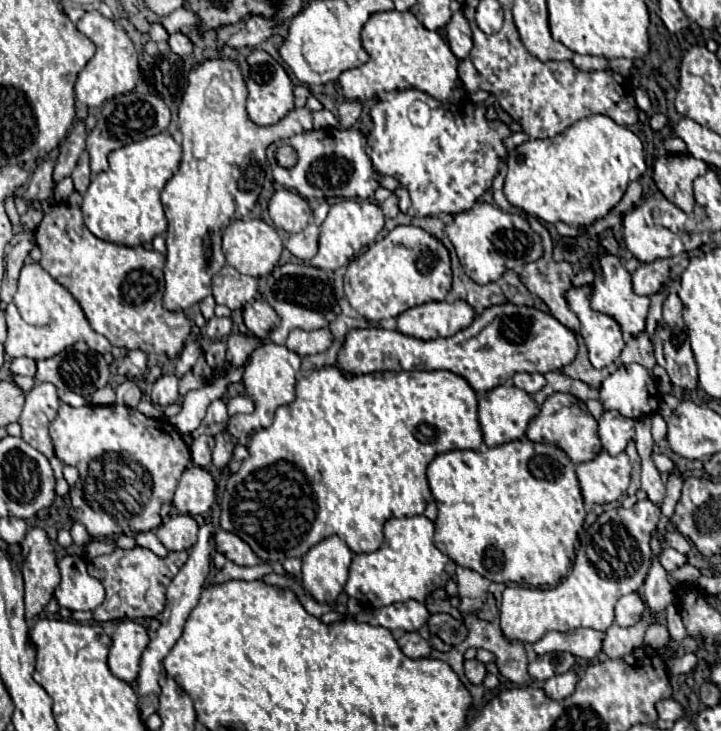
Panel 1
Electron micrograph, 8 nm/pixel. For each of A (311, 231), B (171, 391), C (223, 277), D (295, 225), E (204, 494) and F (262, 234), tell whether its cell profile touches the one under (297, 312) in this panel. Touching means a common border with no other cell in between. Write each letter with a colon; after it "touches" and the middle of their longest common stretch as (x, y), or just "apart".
A: touches (300, 260)
B: apart
C: touches (259, 288)
D: apart
E: apart
F: touches (271, 270)

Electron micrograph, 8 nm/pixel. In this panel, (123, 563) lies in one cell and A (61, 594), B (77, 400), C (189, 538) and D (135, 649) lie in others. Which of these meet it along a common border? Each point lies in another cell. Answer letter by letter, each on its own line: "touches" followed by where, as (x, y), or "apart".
A: touches (102, 588)
B: apart
C: touches (179, 550)
D: touches (124, 618)

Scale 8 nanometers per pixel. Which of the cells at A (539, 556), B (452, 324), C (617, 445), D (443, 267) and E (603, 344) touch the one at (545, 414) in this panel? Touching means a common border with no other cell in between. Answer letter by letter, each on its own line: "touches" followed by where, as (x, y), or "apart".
A: touches (555, 445)
B: apart
C: touches (598, 434)
D: apart
E: apart

